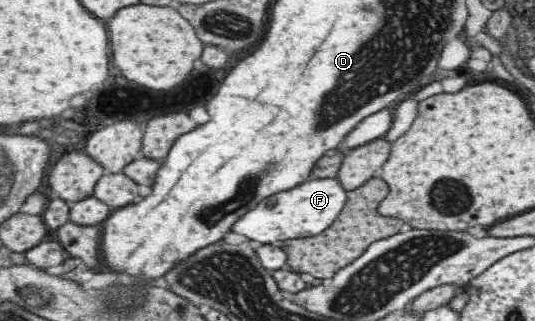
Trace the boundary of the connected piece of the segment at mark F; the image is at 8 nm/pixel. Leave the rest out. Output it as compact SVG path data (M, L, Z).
M316 178L304 184L298 184L292 190L276 192L276 196L268 196L252 210L248 210L232 224L232 232L242 235L257 243L272 244L274 240L290 240L290 238L306 238L326 230L340 214L346 202L346 191L336 178Z

